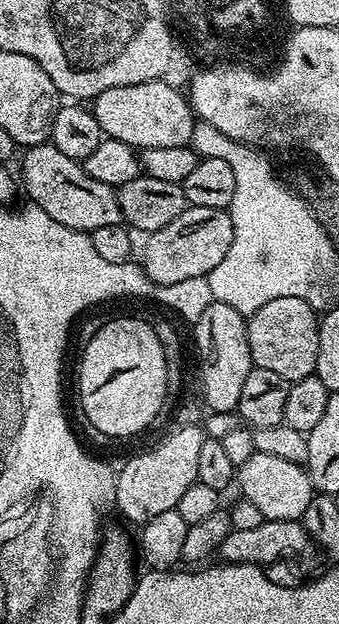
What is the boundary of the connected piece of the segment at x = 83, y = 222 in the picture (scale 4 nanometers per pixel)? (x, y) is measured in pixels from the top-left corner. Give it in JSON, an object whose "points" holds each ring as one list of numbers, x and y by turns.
{"points":[[50,142,42,143,36,147,28,147,23,155,23,179,21,175,21,187,27,190,26,198,30,202,40,206,45,213,49,213,54,221,67,225,69,229,75,229,90,233,93,229,101,229,105,225,117,225,123,223,121,205,117,201,116,188,105,185,105,181,97,181,85,173,82,162,77,159,65,157,61,149,51,146]]}

